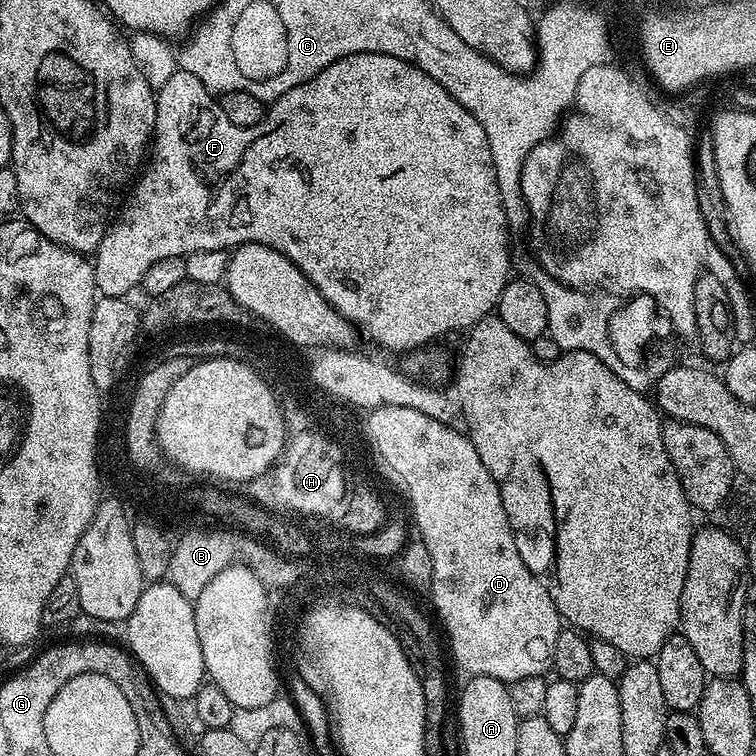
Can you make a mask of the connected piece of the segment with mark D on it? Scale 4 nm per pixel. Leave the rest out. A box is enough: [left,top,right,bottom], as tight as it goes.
[366,406,562,682]

